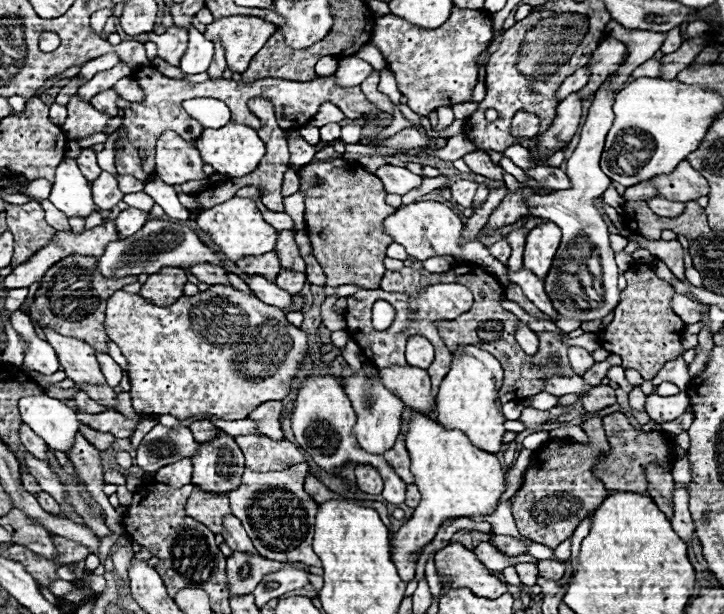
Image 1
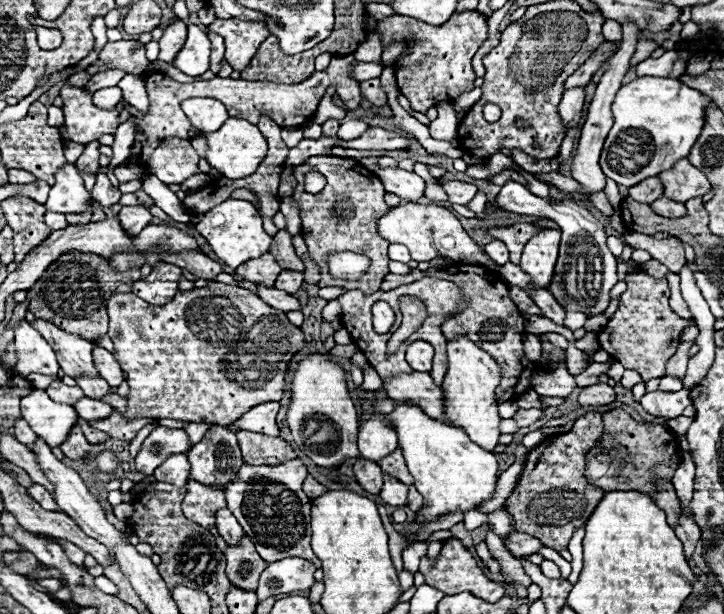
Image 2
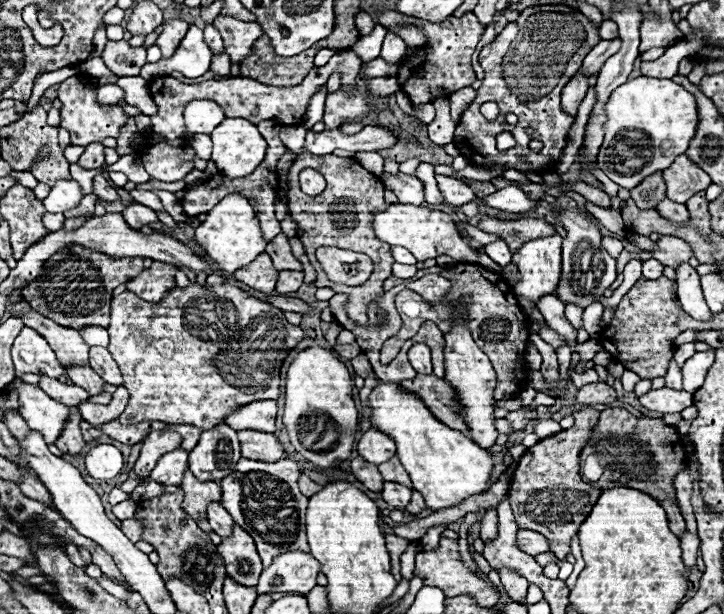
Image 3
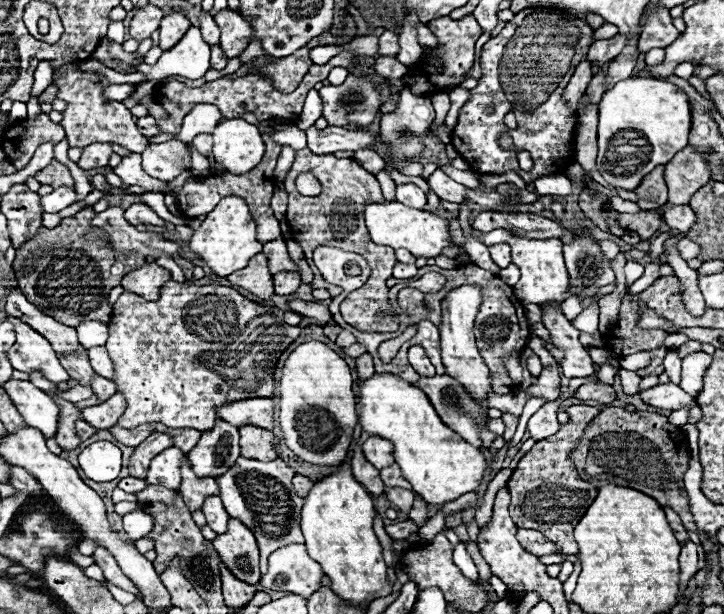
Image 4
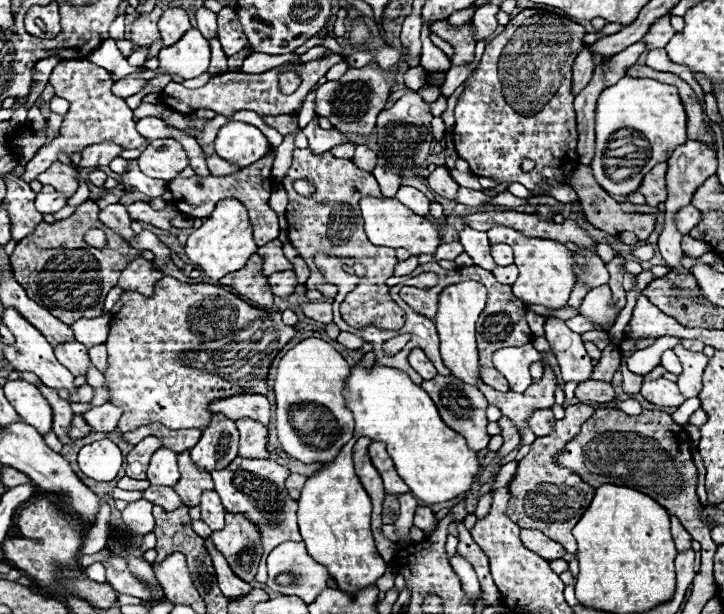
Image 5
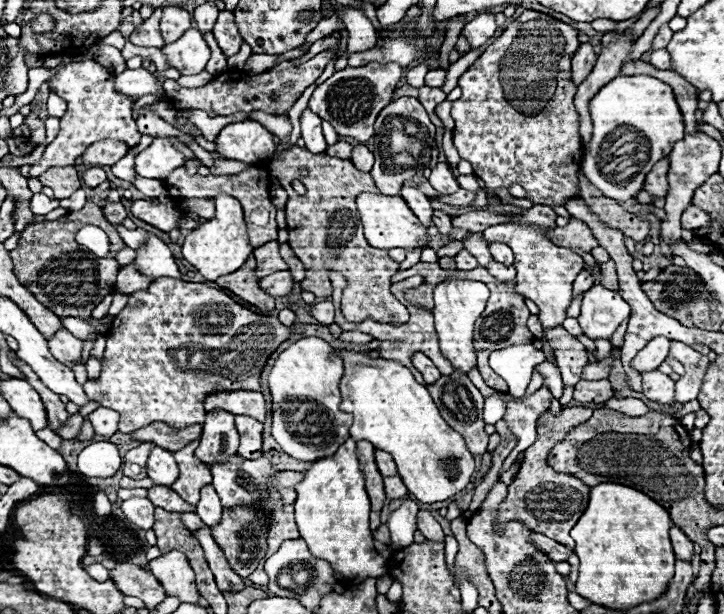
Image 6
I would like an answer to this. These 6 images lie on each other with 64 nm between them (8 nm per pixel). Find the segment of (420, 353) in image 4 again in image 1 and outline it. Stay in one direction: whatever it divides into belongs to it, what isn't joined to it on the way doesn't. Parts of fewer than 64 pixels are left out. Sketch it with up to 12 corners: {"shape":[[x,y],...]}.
{"shape":[[424,336],[406,344],[406,360],[416,368],[428,368],[434,346]]}

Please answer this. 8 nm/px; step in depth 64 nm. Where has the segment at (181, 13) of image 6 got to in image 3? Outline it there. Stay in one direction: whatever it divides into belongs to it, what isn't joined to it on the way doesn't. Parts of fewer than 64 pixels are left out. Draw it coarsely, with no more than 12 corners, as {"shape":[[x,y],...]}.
{"shape":[[180,18],[162,24],[156,44],[172,56],[190,24]]}

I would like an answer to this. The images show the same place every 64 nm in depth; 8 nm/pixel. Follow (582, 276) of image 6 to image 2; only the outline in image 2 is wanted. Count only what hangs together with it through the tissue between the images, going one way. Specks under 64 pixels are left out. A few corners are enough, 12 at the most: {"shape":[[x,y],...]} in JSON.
{"shape":[[566,312],[564,324],[578,330],[586,324],[582,312]]}

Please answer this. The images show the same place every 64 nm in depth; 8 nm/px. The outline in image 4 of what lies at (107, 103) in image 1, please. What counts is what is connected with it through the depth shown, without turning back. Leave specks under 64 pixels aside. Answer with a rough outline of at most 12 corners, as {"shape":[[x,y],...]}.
{"shape":[[110,84],[104,96],[124,100],[132,94],[134,84]]}

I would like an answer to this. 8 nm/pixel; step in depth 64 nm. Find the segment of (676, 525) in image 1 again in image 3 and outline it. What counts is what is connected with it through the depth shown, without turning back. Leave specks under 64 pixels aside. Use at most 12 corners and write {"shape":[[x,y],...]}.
{"shape":[[684,532],[682,562],[692,572],[696,566],[696,552],[700,540],[690,532]]}

